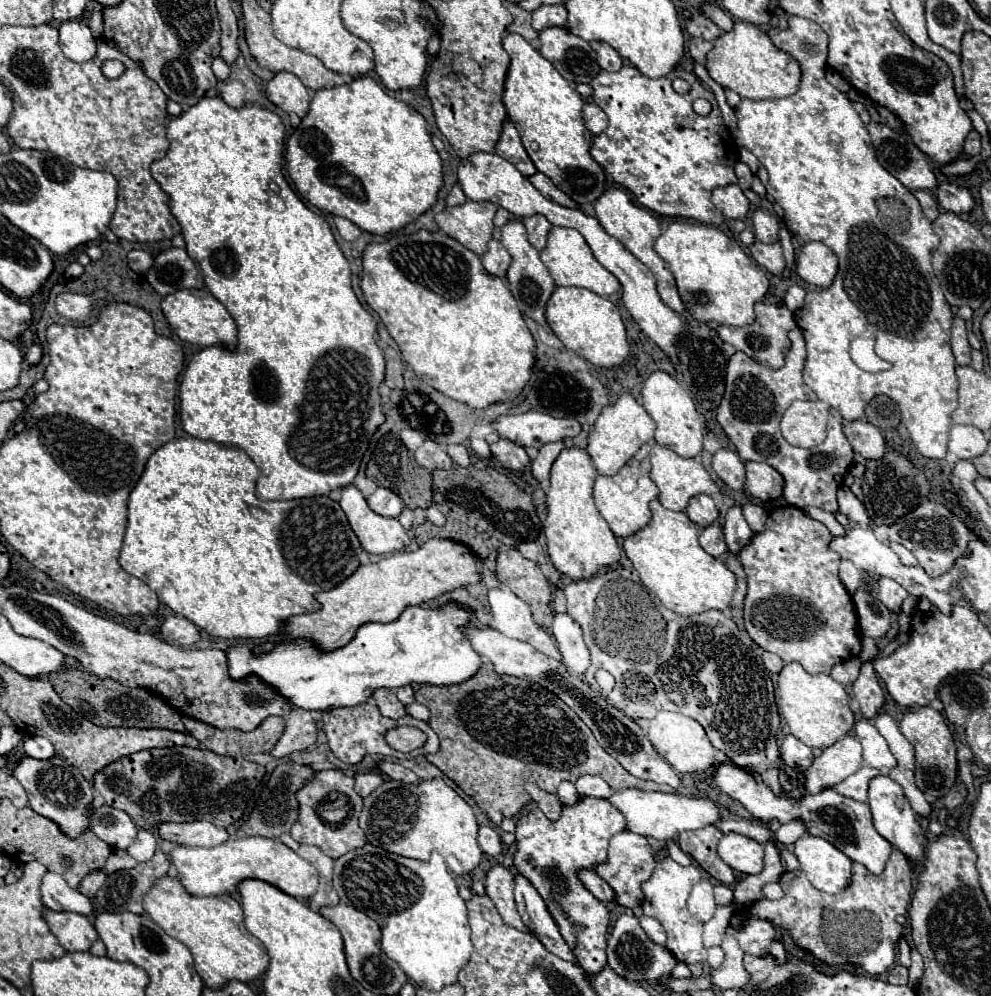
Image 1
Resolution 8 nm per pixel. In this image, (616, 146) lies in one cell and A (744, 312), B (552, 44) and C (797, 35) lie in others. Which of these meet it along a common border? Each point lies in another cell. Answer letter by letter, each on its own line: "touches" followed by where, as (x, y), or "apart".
A: touches (696, 221)
B: touches (594, 76)
C: touches (734, 139)

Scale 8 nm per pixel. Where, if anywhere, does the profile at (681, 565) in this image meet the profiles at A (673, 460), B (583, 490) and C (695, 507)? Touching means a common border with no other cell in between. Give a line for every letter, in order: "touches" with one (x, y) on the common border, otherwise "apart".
A: touches (669, 508)
B: touches (621, 549)
C: touches (692, 520)

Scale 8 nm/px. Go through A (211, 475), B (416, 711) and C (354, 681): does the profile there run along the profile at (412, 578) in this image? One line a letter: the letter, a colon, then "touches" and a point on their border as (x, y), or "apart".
A: touches (317, 600)
B: apart
C: touches (355, 631)

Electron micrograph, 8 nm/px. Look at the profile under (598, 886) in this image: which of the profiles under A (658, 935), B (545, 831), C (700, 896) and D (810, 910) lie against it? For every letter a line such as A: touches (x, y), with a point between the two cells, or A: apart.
A: apart
B: touches (587, 888)
C: apart
D: apart

